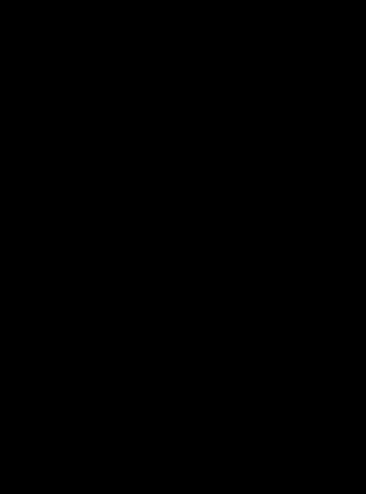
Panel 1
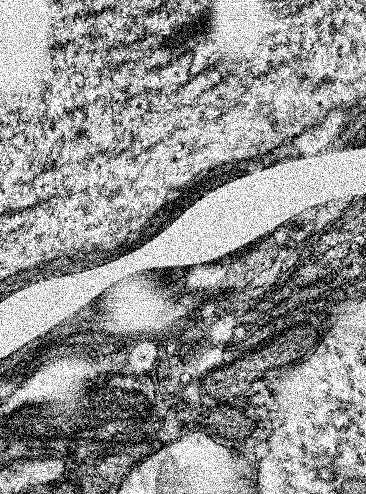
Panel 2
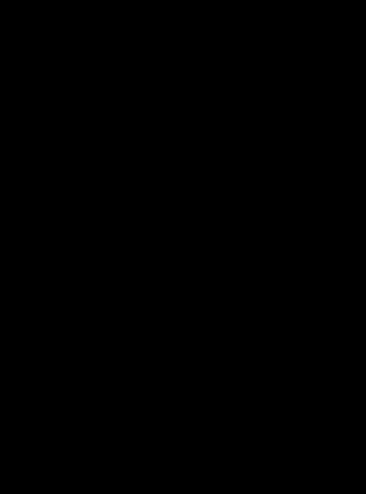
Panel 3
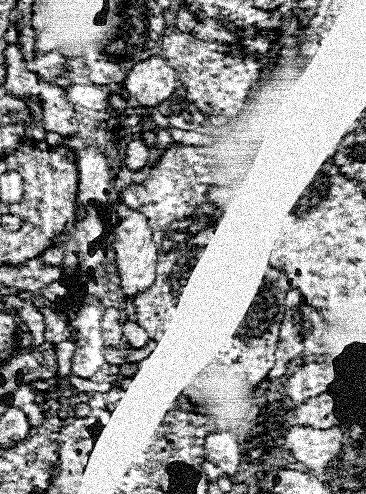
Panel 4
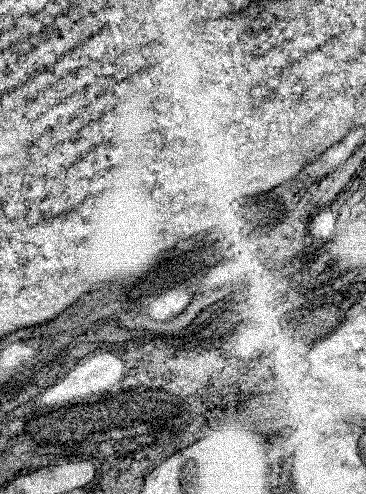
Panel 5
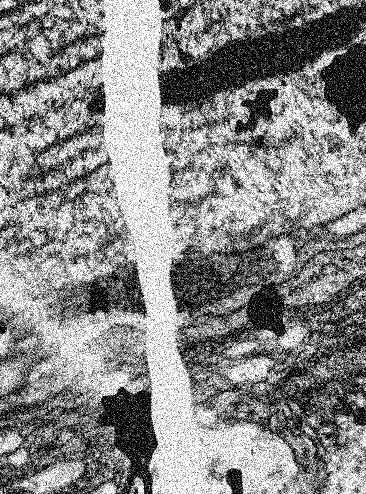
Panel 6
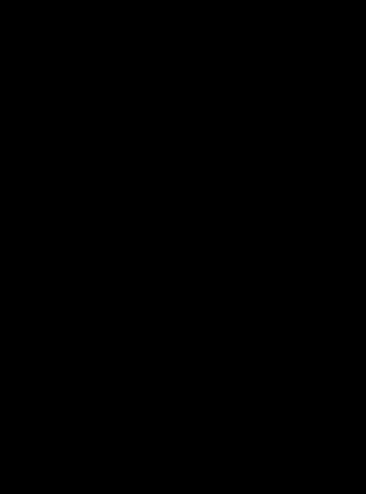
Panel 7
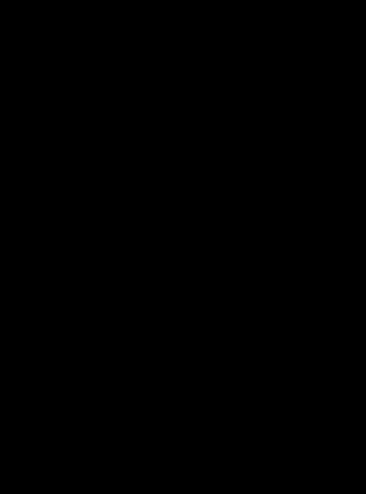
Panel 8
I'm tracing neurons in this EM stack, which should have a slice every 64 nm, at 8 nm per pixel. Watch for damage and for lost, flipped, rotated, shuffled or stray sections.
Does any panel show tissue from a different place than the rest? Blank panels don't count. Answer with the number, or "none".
4

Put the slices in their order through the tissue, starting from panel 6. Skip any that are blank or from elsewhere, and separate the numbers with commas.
6, 2, 5

